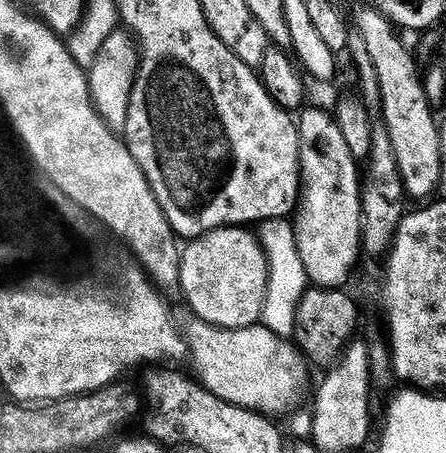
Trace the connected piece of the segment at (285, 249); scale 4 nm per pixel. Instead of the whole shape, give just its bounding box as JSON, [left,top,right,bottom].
[256,217,310,338]

